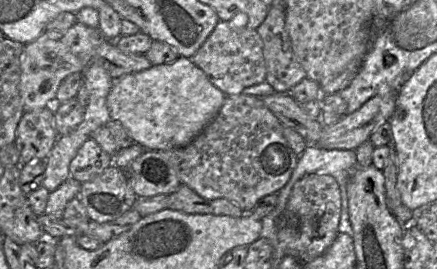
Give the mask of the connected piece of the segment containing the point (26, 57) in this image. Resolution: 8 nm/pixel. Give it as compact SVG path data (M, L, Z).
M76 22L60 38L51 38L42 33L37 39L24 45L21 55L21 74L19 90L24 106L24 112L46 107L49 100L56 97L61 81L68 75L82 72L92 62L95 48L103 41L103 34L99 28L92 28Z

